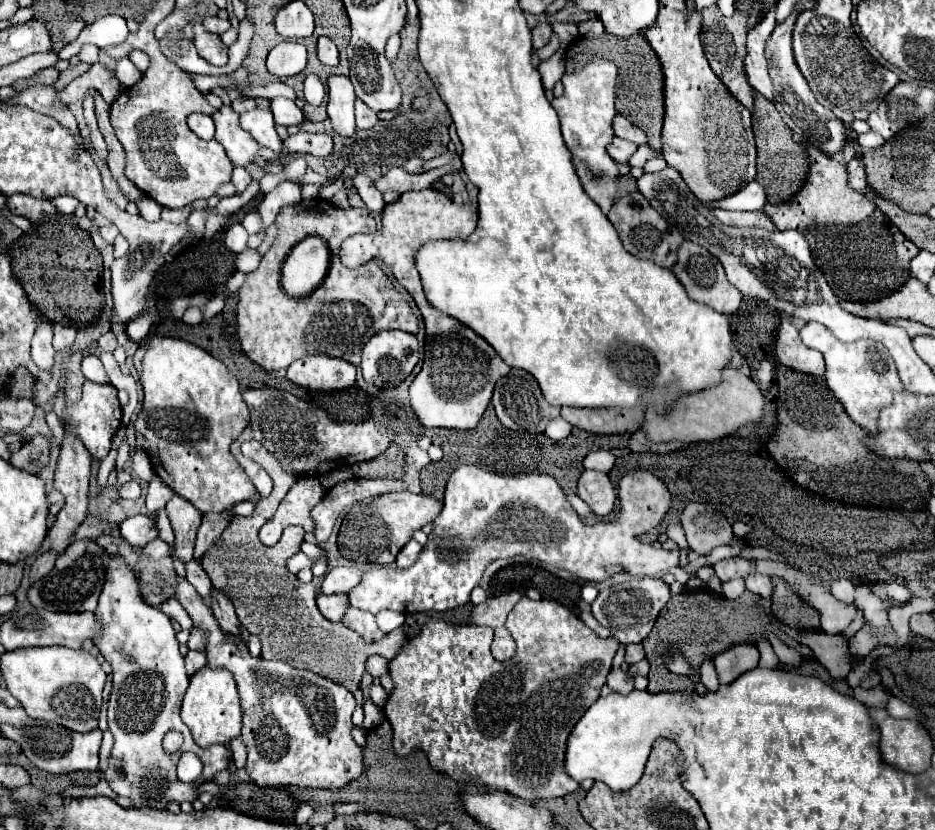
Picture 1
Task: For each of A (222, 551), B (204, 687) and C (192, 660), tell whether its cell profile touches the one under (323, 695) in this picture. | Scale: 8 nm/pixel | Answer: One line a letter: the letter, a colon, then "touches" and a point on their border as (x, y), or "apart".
A: touches (308, 670)
B: touches (236, 689)
C: touches (206, 657)

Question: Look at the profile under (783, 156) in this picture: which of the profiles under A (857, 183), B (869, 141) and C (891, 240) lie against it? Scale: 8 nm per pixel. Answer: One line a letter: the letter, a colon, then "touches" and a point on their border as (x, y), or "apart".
A: apart
B: apart
C: touches (803, 181)

